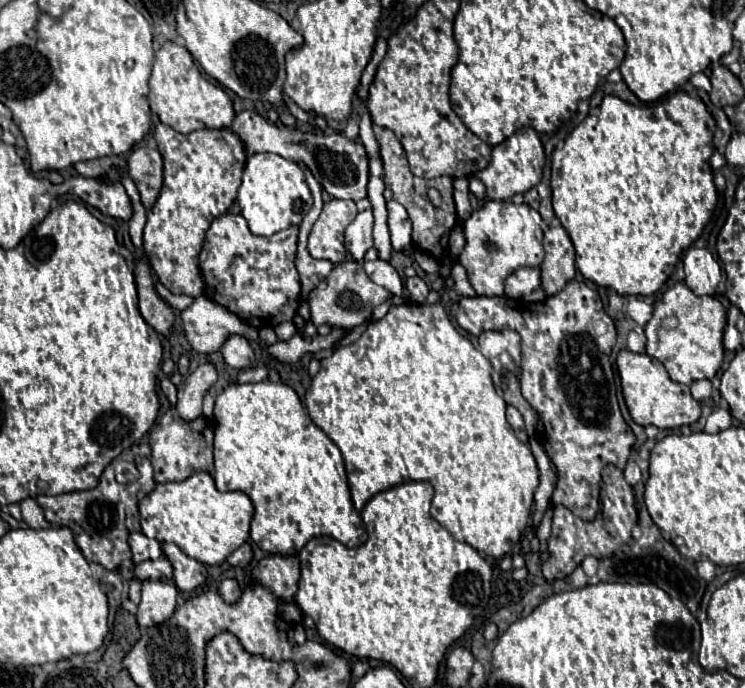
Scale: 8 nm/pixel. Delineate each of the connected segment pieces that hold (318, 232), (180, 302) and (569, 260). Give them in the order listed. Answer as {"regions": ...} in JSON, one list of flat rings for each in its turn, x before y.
{"regions":[[[331,199,323,205,319,219,309,233,309,253,315,259,327,259,331,263,341,263,347,259,345,249,345,227,355,219,357,207,353,201]],[[157,283,157,293,173,307,173,309,179,309,179,311,183,311,183,309,187,309,187,305,191,305,191,301,193,301,193,297,187,297,187,295,173,295,169,289,165,289,161,283]],[[551,225,543,237,545,261,541,265,541,287,547,297,559,293,575,277,575,249,561,225]]]}

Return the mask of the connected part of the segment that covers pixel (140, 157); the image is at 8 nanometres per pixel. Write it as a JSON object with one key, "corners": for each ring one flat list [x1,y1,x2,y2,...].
{"corners":[[137,147,129,153,127,157,127,165,129,165,129,175,135,181,139,195,141,195,141,203,145,205,145,209,151,209,161,185,163,185,163,157,157,149,149,149,149,147]]}

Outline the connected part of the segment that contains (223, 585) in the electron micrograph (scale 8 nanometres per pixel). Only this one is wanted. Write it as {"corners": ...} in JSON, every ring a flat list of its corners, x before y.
{"corners":[[223,579,219,583,219,593,227,603,237,603,241,597,241,585,237,583,237,579]]}

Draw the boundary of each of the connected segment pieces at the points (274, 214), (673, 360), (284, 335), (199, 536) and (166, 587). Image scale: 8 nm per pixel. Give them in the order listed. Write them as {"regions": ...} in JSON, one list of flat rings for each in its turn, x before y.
{"regions":[[[257,153,251,155,245,163,245,173,243,173,243,183,239,187,237,203,251,233,269,237,291,225,299,225,305,213,311,209,313,197,305,183,303,169,295,161,283,159,281,155,273,153]],[[683,281,675,283,655,301,651,321,645,325,647,355,661,361,669,377,677,383,691,385,699,379,713,379,723,365,723,329,727,323,725,307,709,295,695,295]],[[291,321,281,323,281,325,277,325,277,327,275,327,275,335,277,335,277,339,279,339,279,341,287,341,287,339,291,339,295,331,297,331,297,329,295,329,295,325,293,325]],[[195,473,181,483,159,483,139,501,143,533,157,541,175,543,185,555,219,565,249,539,253,503,243,491,217,491,209,473]],[[143,581,137,623,151,627,173,615,177,605,177,587,167,581]]]}

